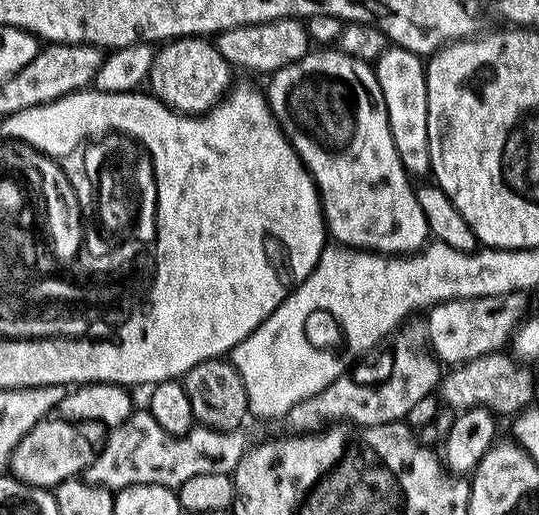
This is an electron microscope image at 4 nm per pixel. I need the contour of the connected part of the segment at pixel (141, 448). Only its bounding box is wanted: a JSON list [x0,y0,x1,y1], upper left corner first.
[84,408,247,491]

